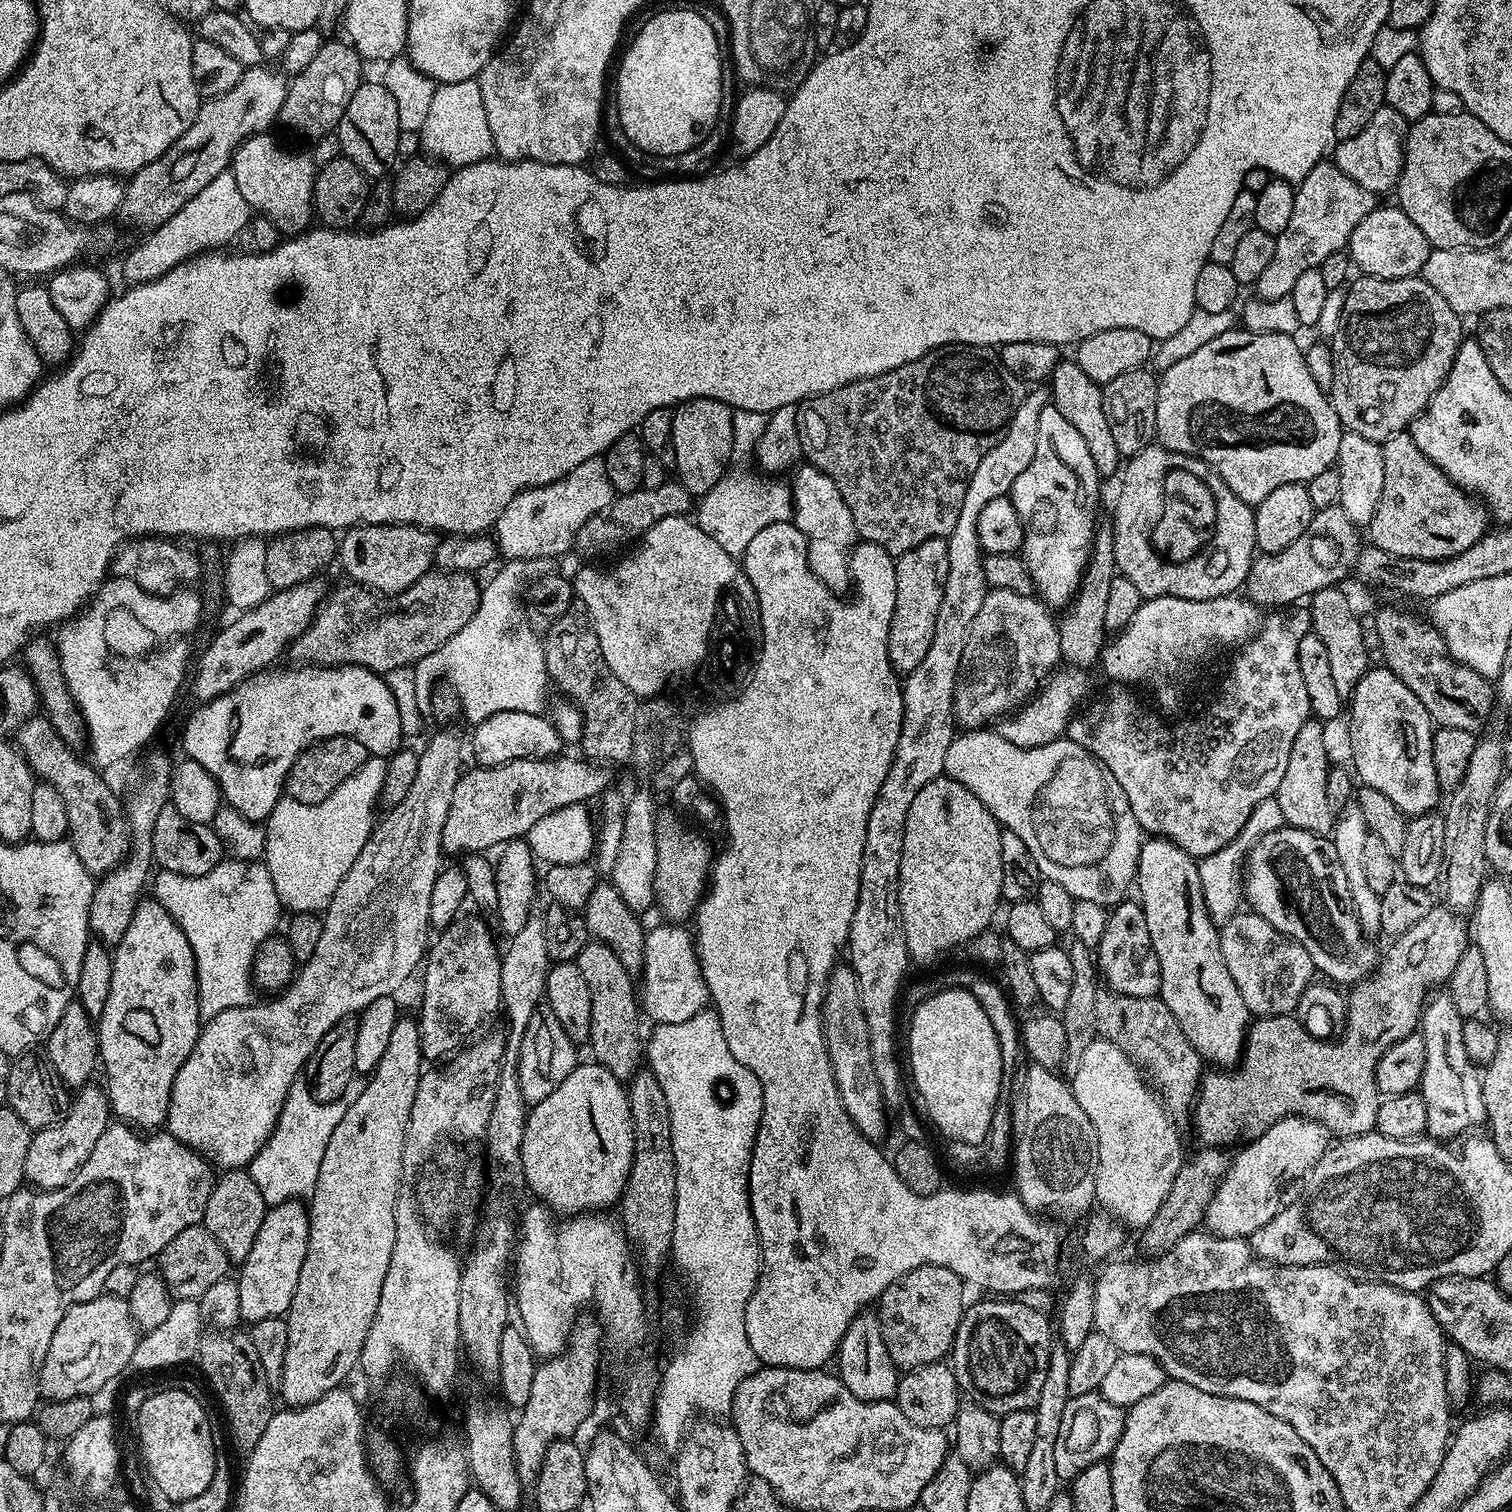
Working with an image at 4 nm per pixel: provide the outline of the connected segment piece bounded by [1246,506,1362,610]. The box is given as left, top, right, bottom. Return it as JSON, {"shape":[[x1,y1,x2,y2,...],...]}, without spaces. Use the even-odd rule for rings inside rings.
{"shape":[[1339,506,1319,509,1298,542,1290,542,1281,552,1260,554,1253,559,1246,581,1247,599,1264,610,1284,610,1307,601,1323,588,1337,587,1339,580,1355,569,1362,547,1360,536,1362,540,1361,529,1346,518]]}

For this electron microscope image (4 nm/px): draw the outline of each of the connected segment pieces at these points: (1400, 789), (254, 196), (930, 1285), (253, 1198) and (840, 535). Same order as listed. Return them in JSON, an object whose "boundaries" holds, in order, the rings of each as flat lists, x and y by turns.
{"boundaries":[[[1387,666,1369,667,1368,673,1354,686,1350,699,1346,704,1346,720,1348,716,1348,748,1352,751,1352,764,1359,783,1366,788,1379,790,1404,812,1405,817,1420,816,1431,812,1440,800,1442,789,1434,774,1434,758,1432,757,1432,733,1434,725,1426,706,1418,702,1418,698]],[[261,134,246,138,236,147,230,171,249,209,274,222,280,233,300,234,313,223,312,187,318,168,311,155,288,156,272,134]],[[927,1264,908,1272,880,1295,878,1315,882,1326,882,1338,886,1342,886,1350,890,1350,890,1358,896,1363,897,1369,907,1370,943,1361,951,1353,952,1343,964,1316,966,1299,964,1300,965,1281,960,1279,954,1270,946,1270,946,1266]],[[228,1170,224,1176,215,1181,210,1194,210,1202,206,1202,203,1225,218,1238,222,1250,226,1250,229,1261,233,1265,243,1264,246,1254,250,1254,250,1246,254,1246,254,1238,258,1238,258,1230,262,1227,266,1205,262,1198,262,1190,254,1186,254,1178,247,1170]],[[801,463,791,476,792,520,808,540,810,570,832,592,847,593,844,591,847,588,849,591,852,584,852,549,858,543,854,514,850,514,850,506,846,506,846,498,842,498,840,487,814,465]]]}

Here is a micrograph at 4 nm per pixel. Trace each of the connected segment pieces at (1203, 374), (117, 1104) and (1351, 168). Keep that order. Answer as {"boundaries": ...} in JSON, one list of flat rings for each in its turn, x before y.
{"boundaries":[[[1237,326,1231,328,1226,334,1221,334,1219,338,1206,342,1206,346,1201,346,1199,350,1194,350,1194,354,1182,358,1182,362,1174,362,1174,366,1163,369,1158,376,1155,439,1171,452,1193,456,1209,464,1220,475,1222,482,1226,482,1226,486,1230,486,1230,490,1234,490,1234,494,1242,498,1242,502,1253,506,1260,504,1262,498,1267,498,1273,490,1278,490,1278,486,1307,484,1310,478,1318,478,1322,470,1335,465,1342,425,1329,393,1324,392,1318,386,1318,382,1314,382,1314,377,1310,374,1310,366,1306,366,1305,349,1299,348,1296,342,1298,342,1296,336,1260,334,1251,332,1243,326]],[[144,898,136,905,130,924,111,953,113,978,109,997,98,1019,99,1063,108,1079,106,1091,113,1117,137,1130,160,1130,168,1119,168,1103,174,1078,186,1062,194,1042,200,1037,200,991,196,977,196,959,182,926,154,898]],[[1383,107,1366,122,1366,126,1354,138,1339,141,1335,145,1336,156,1334,162,1342,174,1346,174,1358,186,1377,194,1391,193,1400,181,1400,171,1404,165,1404,137,1406,135,1406,121,1398,110]]]}

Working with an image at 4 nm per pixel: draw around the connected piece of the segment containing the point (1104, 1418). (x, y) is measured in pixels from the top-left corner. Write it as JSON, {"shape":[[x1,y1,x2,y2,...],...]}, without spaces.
{"shape":[[1099,1391,1070,1396,1066,1410,1062,1410,1058,1442,1054,1442,1054,1470,1058,1470,1061,1481,1070,1482,1086,1466,1099,1464,1111,1457,1118,1438,1122,1436,1125,1415,1123,1407,1107,1401]]}

